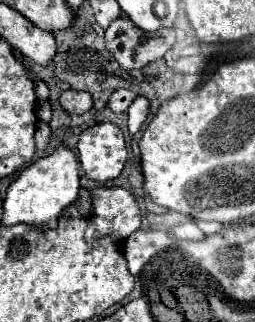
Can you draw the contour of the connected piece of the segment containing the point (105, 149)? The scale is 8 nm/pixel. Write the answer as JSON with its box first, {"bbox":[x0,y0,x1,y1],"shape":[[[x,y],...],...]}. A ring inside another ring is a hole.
{"bbox":[78,123,127,183],"shape":[[[96,123],[78,137],[80,167],[96,183],[114,181],[122,173],[127,157],[122,129],[114,123]]]}

